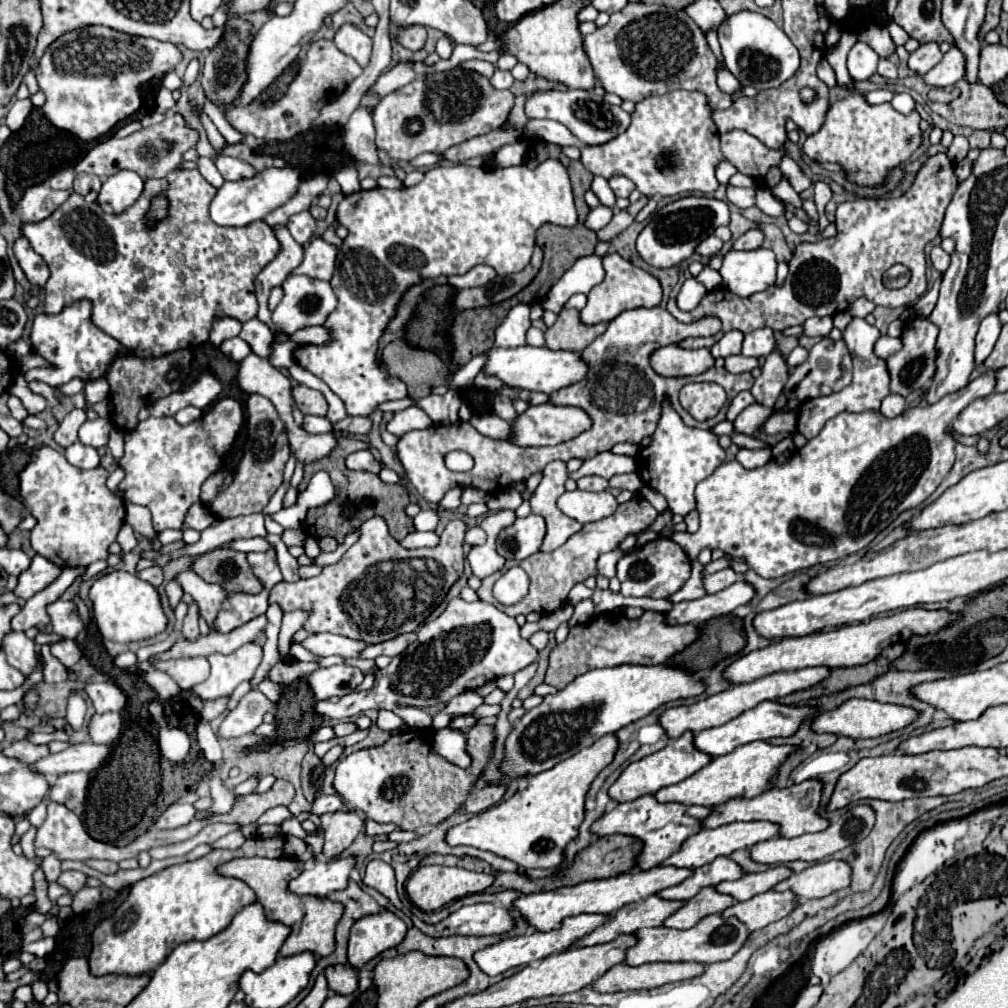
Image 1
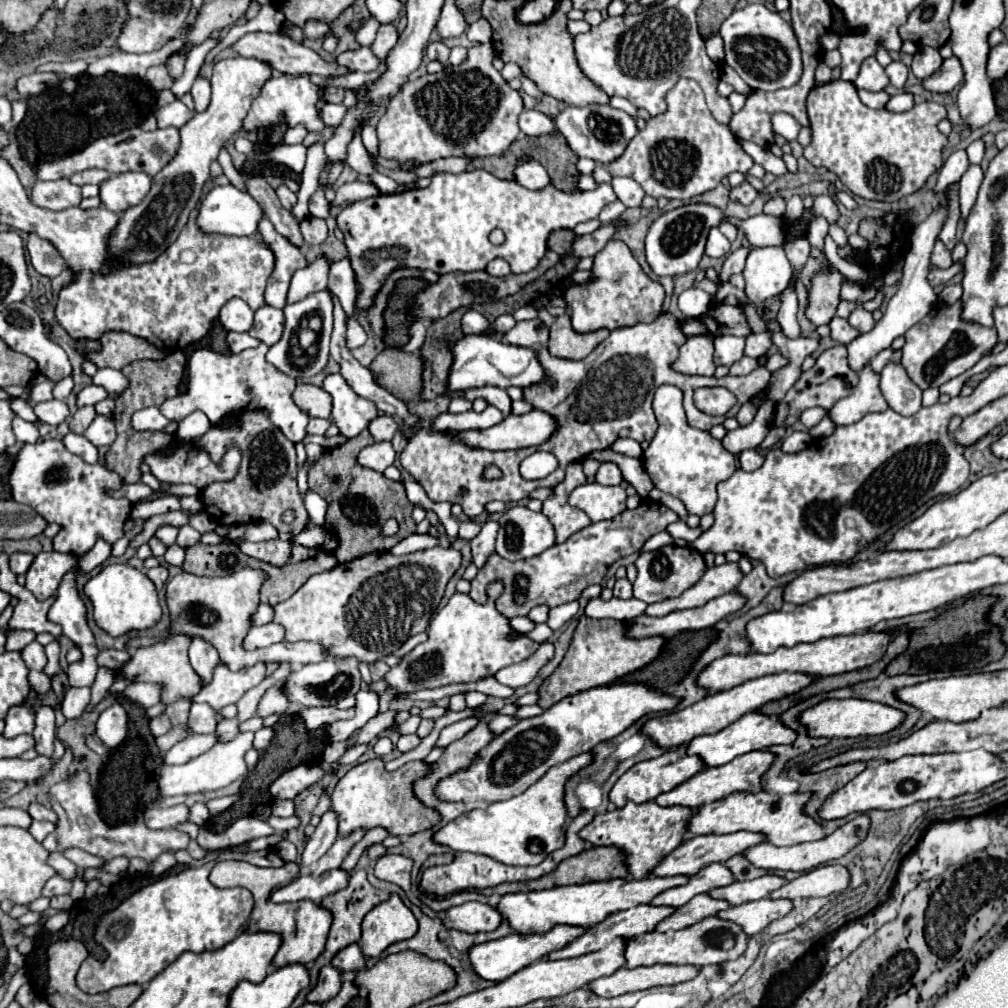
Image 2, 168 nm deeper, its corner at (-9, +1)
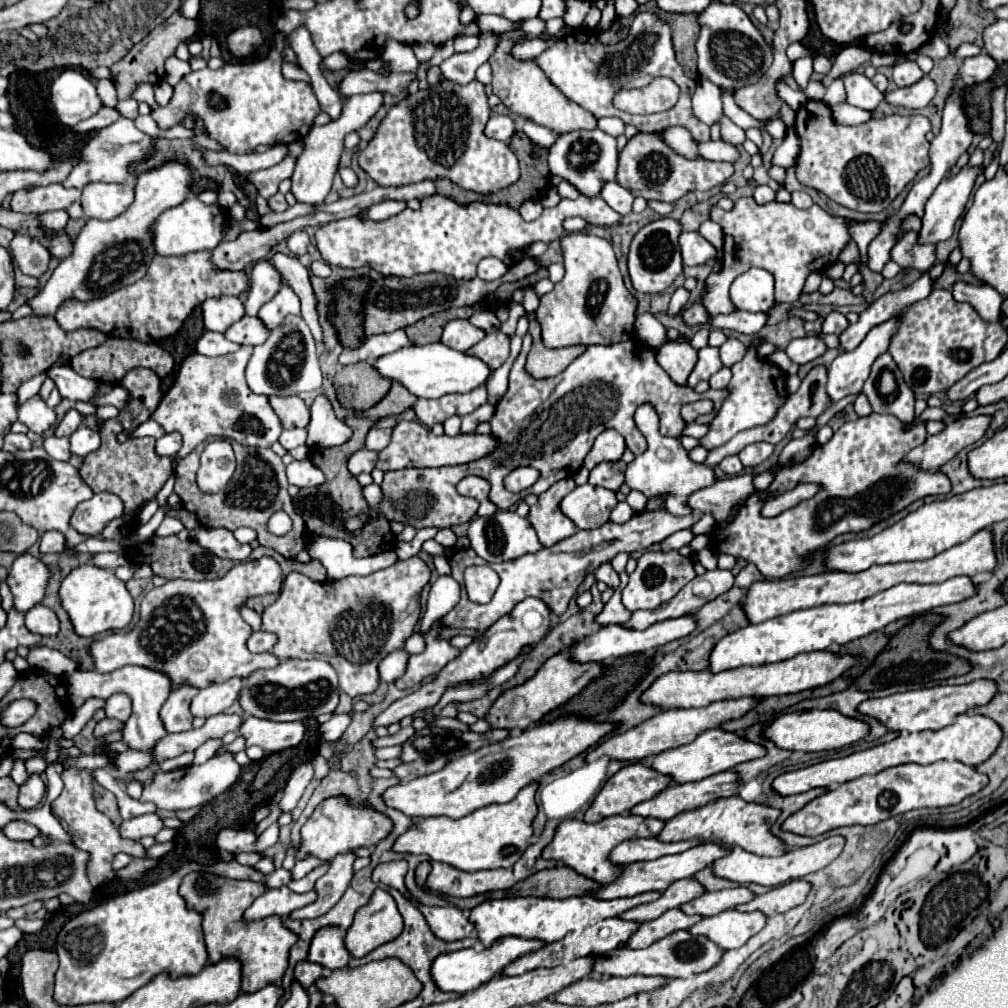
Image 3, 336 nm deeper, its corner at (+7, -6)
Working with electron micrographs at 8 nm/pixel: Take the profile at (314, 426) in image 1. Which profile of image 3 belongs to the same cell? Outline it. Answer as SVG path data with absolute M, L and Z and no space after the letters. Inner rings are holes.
M286 429L278 439L288 451L306 443L306 429Z

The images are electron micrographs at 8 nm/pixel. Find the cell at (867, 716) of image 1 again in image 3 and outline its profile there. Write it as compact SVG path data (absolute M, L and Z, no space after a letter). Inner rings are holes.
M812 709L780 715L766 727L764 737L772 739L778 747L788 751L828 751L860 741L868 735L868 731L870 727L862 719L848 719L846 715L840 715L840 711L836 709Z

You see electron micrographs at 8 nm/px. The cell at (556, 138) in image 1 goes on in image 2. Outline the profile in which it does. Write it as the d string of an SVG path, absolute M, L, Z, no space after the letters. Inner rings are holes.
M524 110L518 118L518 124L526 136L542 136L548 132L556 132L554 122L540 110Z

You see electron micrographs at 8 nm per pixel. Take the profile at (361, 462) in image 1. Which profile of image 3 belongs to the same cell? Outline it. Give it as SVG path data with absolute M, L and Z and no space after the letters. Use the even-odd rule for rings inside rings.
M360 449L356 451L350 461L348 461L348 469L352 475L360 475L360 473L372 473L372 469L376 467L376 459L378 453L376 451L368 451L368 449Z

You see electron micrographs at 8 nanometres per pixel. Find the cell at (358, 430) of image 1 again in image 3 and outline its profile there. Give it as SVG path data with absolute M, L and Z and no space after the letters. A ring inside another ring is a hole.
M372 427L366 435L366 441L364 441L364 447L366 449L372 449L372 451L380 451L388 445L390 441L390 429L380 429L380 427Z

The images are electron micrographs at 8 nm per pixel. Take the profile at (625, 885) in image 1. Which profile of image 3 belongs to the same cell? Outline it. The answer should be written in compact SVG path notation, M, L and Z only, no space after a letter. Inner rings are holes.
M658 891L640 893L634 897L620 897L620 899L596 899L592 895L580 895L580 897L568 897L568 899L536 899L536 897L512 897L512 899L492 899L484 901L478 907L470 911L470 921L476 925L480 941L490 947L496 939L514 935L524 939L542 939L544 943L554 943L566 937L572 931L582 931L590 927L592 923L606 919L606 917L618 917L620 913L642 905L656 901L660 897Z

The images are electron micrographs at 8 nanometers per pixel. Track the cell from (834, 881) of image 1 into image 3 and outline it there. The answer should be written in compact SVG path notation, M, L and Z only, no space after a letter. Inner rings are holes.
M794 879L788 881L784 885L778 885L774 889L770 889L764 895L756 895L750 903L738 905L738 911L762 911L764 915L776 915L776 913L784 913L792 907L798 907L800 903L806 901L806 897L810 895L812 885L804 879Z

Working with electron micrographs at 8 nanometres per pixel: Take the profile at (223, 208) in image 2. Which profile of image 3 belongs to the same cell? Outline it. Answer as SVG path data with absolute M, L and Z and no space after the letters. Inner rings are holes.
M186 199L182 205L164 211L154 225L154 247L160 255L186 255L192 251L214 249L224 239L224 223L226 213L222 213L220 205L204 205L200 199Z

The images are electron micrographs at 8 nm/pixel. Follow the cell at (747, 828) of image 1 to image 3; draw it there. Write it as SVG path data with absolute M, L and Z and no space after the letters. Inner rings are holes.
M700 843L696 847L690 847L684 853L676 853L676 855L664 855L660 859L654 861L640 861L640 863L630 863L628 867L624 867L622 875L612 881L610 885L604 885L602 889L598 889L594 895L598 899L618 899L618 897L632 897L638 893L646 893L646 891L664 891L668 889L674 881L684 879L684 877L692 877L694 873L698 873L700 869L712 865L716 859L724 857L730 849L720 847L718 843Z

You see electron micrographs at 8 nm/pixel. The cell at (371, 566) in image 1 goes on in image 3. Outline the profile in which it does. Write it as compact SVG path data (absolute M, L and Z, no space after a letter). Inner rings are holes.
M410 557L406 561L398 561L392 567L374 571L366 577L344 577L338 581L316 583L302 573L290 573L284 581L284 589L278 599L264 609L262 613L262 631L270 631L278 635L278 643L272 653L278 659L322 659L328 661L338 677L340 689L350 697L358 697L364 693L372 693L378 687L378 663L400 649L404 641L414 633L414 625L420 619L420 593L424 585L430 581L430 567L420 557Z

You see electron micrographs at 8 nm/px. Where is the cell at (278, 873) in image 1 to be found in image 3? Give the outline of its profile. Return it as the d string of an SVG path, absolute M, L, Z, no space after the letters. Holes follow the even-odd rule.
M198 871L188 873L180 885L180 895L186 899L188 907L204 915L202 929L204 929L210 961L216 963L224 957L234 955L242 963L242 989L246 993L258 991L268 983L280 981L288 967L290 949L298 941L298 935L290 931L278 915L268 919L258 919L258 921L244 921L242 915L246 907L256 897L260 897L266 889L268 889L266 883L236 881L236 879L210 875L210 873L198 873Z

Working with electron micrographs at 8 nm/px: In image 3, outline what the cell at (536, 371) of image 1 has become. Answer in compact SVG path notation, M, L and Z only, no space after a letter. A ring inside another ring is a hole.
M430 343L422 347L412 345L406 349L388 353L380 357L374 363L374 367L380 371L380 375L392 381L400 381L404 387L408 387L410 393L414 393L416 397L424 397L424 399L440 399L442 395L448 395L448 393L474 391L476 387L484 385L488 377L492 375L492 369L482 359L468 355L464 351L450 349L444 343Z

